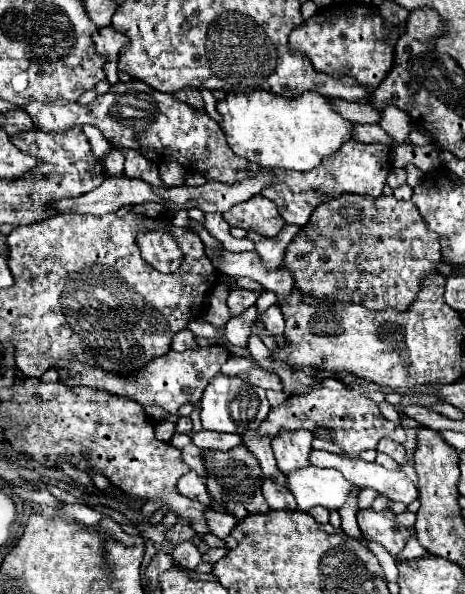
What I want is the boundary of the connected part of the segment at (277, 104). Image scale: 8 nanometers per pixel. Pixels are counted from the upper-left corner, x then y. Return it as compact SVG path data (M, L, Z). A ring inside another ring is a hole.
M262 90L250 92L250 94L228 94L224 100L218 100L216 108L224 116L222 130L226 134L228 144L232 146L232 150L238 156L242 156L266 170L276 170L276 168L298 170L298 172L312 170L324 158L336 154L344 142L352 140L354 128L356 128L356 124L342 118L334 110L334 102L320 92L306 92L298 98L282 98L278 94L268 94Z

